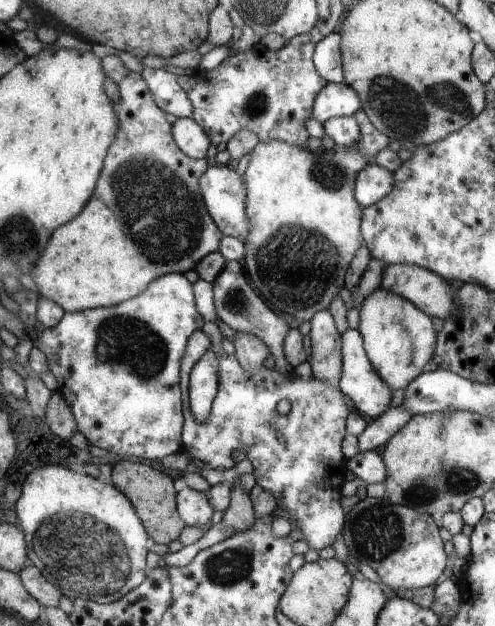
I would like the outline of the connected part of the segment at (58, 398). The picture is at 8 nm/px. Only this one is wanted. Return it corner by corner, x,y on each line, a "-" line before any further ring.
56,390
52,393
45,412
46,424
62,440
70,440
77,431
77,424
66,399

